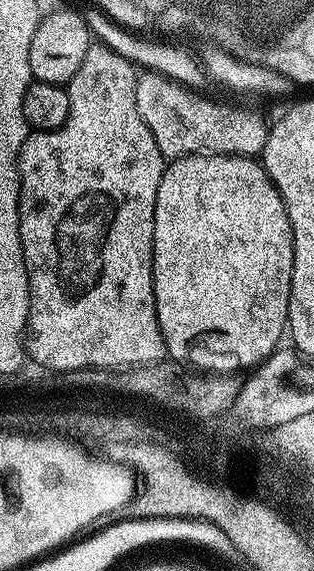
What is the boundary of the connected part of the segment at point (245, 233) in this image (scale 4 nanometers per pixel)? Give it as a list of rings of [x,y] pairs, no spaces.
[[[185,155],[181,159],[172,160],[166,166],[163,177],[159,181],[159,193],[155,197],[155,233],[153,234],[153,288],[155,289],[155,305],[159,329],[163,333],[165,350],[170,360],[181,365],[188,365],[201,373],[216,373],[218,376],[229,375],[232,371],[245,371],[256,368],[272,353],[278,350],[281,334],[284,336],[289,322],[289,298],[291,297],[291,273],[293,272],[293,230],[287,209],[283,205],[283,197],[275,189],[271,177],[265,172],[264,166],[256,158],[247,155]]]

